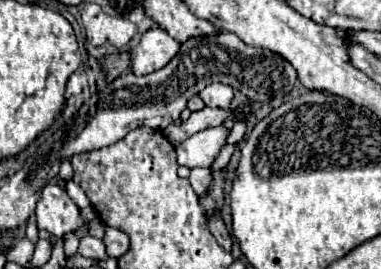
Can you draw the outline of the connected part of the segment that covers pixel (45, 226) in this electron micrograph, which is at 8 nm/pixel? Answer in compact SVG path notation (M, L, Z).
M58 184L44 186L42 196L36 204L36 220L40 230L47 230L55 237L76 231L85 223L80 216L80 208Z

